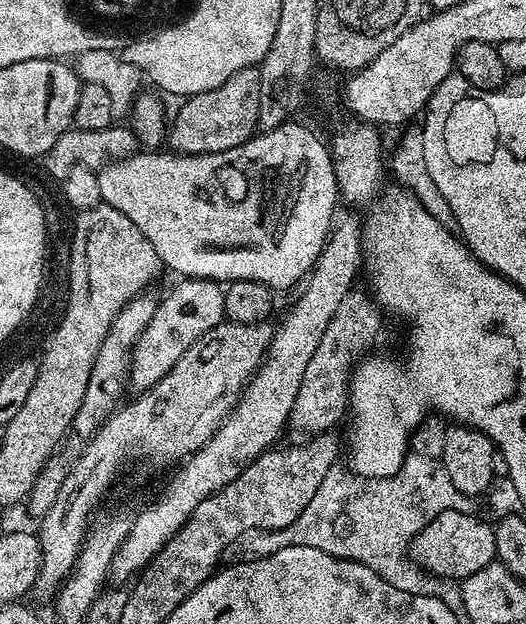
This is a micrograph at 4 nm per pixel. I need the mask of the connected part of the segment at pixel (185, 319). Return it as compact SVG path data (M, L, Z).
M187 277L179 280L180 284L163 300L159 300L156 313L150 325L140 335L140 340L132 347L130 366L126 371L127 378L132 378L136 389L147 389L154 386L210 329L214 329L219 323L225 322L224 318L224 287L214 279L190 279Z

